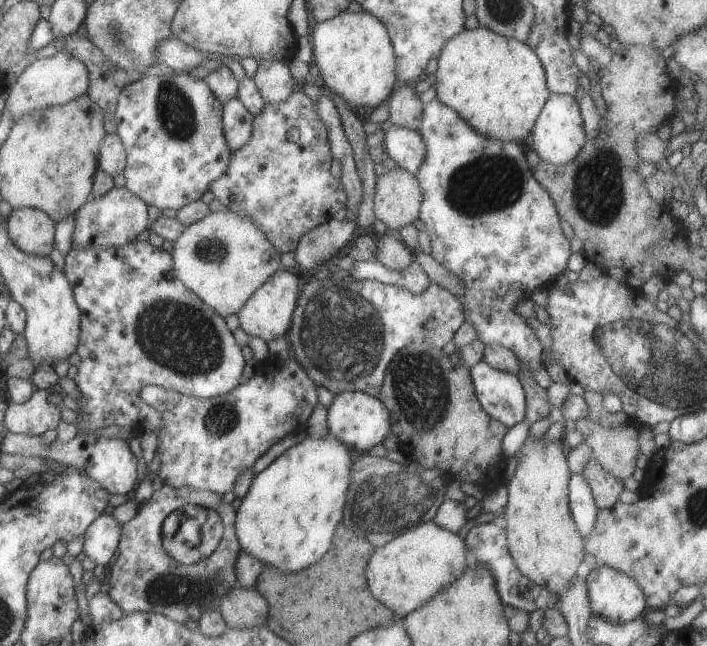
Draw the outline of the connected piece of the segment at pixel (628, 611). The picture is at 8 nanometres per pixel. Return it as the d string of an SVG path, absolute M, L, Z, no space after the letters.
M599 564L585 581L592 614L614 624L624 624L645 615L647 600L633 578Z

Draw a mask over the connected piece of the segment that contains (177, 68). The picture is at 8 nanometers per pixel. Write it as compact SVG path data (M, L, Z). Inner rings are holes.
M176 37L160 41L156 48L158 62L164 62L176 73L188 73L192 68L202 64L206 58L202 57L203 51L193 46L188 46Z

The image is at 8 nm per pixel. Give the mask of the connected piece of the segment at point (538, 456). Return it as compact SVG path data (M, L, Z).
M529 434L515 456L519 465L507 484L509 497L504 516L509 553L527 579L546 587L560 598L577 578L578 566L587 553L585 539L579 533L569 507L571 472L562 438L546 444L544 435L533 440Z

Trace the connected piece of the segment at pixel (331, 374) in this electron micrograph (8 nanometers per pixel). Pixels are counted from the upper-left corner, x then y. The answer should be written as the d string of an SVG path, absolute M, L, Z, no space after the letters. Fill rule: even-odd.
M328 277L324 280L311 278L310 281L304 285L300 292L299 299L297 300L296 308L293 312L291 320L291 327L287 335L289 342L289 348L292 348L295 359L303 366L305 373L315 382L316 385L327 388L334 396L342 394L348 391L362 391L363 393L369 394L370 396L380 396L381 388L385 379L385 372L387 371L388 363L402 350L405 346L410 343L425 343L442 349L448 342L454 340L454 334L456 330L462 326L465 322L465 314L463 306L460 304L460 300L457 296L452 295L450 291L444 289L441 285L431 282L431 285L423 290L419 295L412 294L406 289L401 289L392 285L385 285L372 279L356 280L354 278L346 278L343 281L332 280Z

